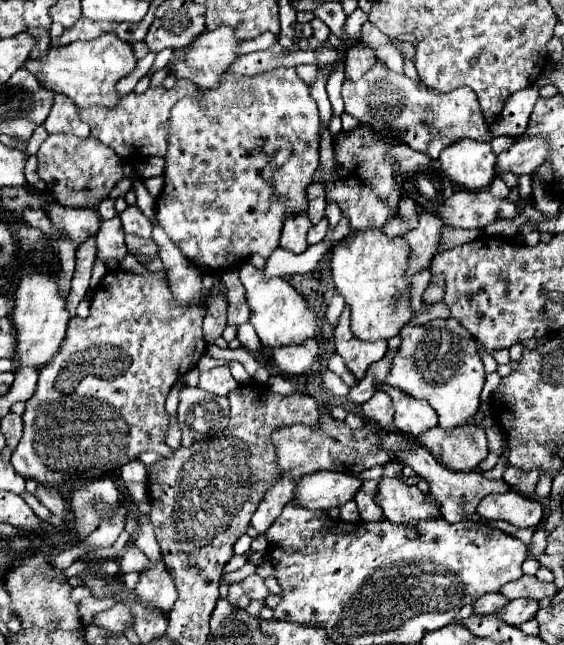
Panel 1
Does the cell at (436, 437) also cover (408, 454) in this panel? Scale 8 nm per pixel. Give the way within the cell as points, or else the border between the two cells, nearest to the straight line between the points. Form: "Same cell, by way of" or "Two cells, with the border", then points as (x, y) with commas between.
Two cells, with the border (404, 436), (410, 443), (424, 446), (424, 449), (427, 449), (449, 470), (463, 472), (477, 470)

